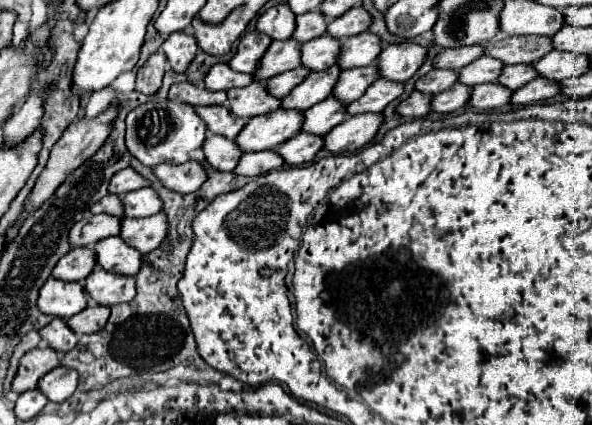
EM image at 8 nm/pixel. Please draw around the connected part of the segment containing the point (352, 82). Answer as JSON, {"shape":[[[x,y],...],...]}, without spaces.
{"shape":[[[377,65],[345,69],[345,71],[341,71],[339,83],[337,83],[337,89],[333,89],[333,95],[345,103],[353,103],[377,79],[379,79],[379,67]]]}

